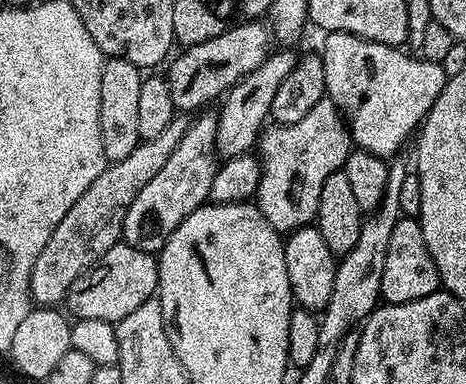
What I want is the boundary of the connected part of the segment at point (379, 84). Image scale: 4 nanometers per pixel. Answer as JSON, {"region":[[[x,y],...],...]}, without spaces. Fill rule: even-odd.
{"region":[[[328,32],[322,38],[324,40],[321,55],[325,66],[326,99],[332,100],[339,108],[340,114],[347,122],[347,130],[351,133],[356,149],[374,156],[391,158],[394,152],[402,150],[403,143],[410,136],[412,139],[416,135],[417,129],[429,114],[433,102],[437,102],[441,90],[447,85],[449,72],[446,72],[443,64],[434,64],[422,58],[416,58],[404,51],[402,47],[390,48],[381,42],[363,40],[348,32]]]}

